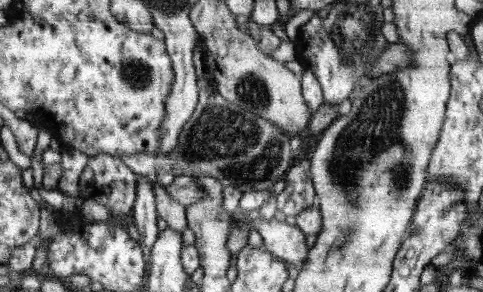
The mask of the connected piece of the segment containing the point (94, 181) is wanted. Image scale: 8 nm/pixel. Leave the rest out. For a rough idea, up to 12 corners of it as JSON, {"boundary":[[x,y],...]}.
{"boundary":[[89,157],[80,175],[85,198],[111,219],[131,221],[138,174],[121,157]]}

